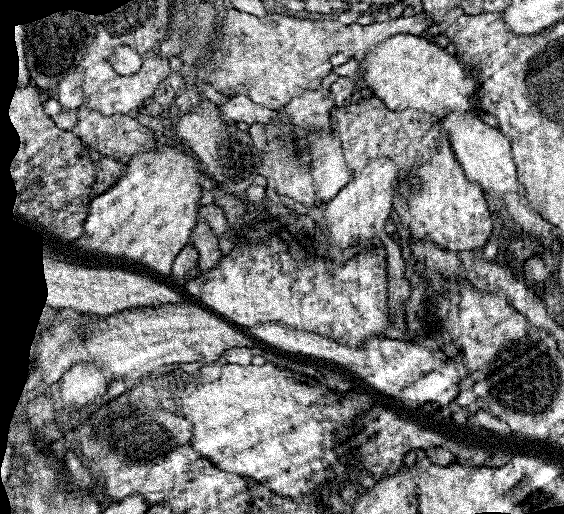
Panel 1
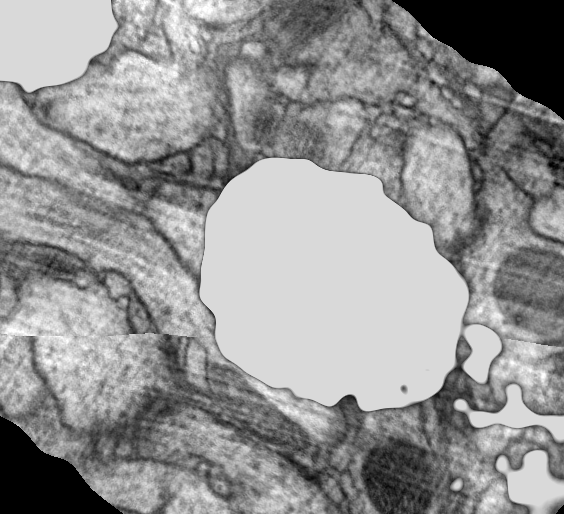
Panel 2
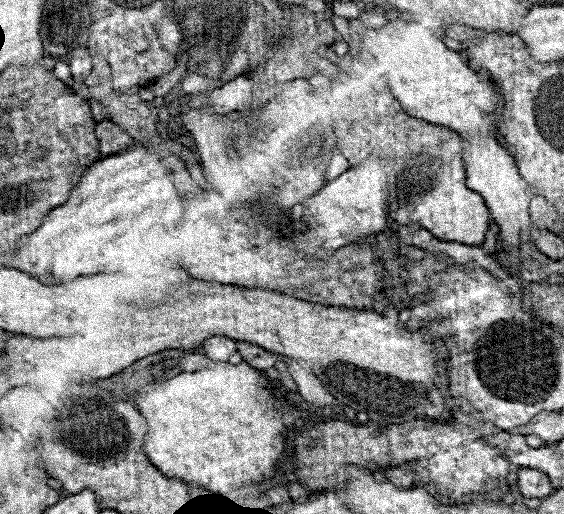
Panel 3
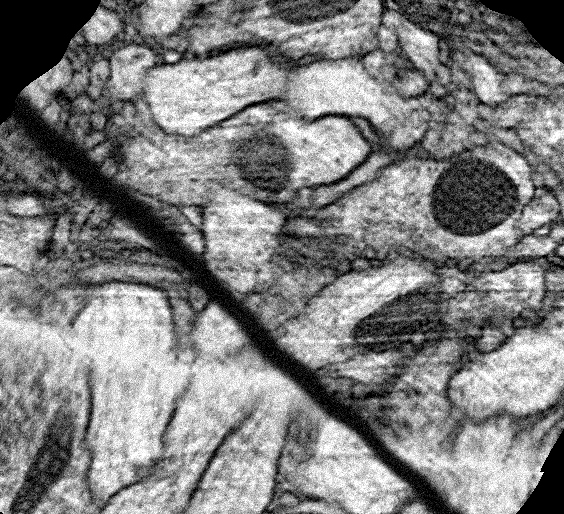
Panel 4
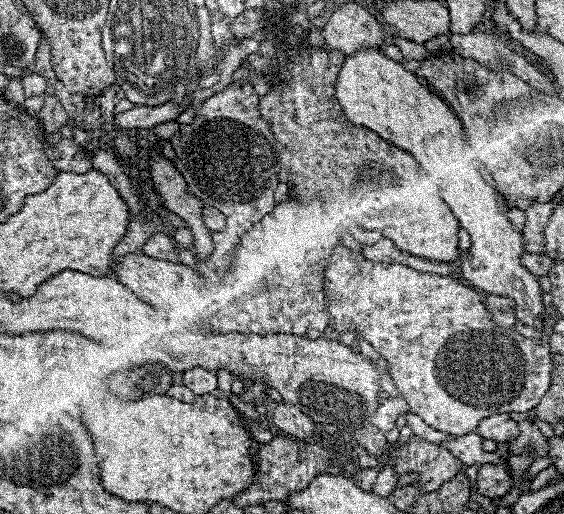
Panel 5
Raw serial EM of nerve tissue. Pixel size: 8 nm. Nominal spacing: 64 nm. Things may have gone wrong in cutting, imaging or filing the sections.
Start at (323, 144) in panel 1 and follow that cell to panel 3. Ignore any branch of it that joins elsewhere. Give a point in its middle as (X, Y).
(339, 165)

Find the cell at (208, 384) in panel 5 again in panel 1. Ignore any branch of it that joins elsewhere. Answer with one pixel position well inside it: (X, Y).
(237, 355)

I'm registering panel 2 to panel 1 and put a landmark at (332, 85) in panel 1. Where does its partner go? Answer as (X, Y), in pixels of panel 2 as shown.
(381, 115)

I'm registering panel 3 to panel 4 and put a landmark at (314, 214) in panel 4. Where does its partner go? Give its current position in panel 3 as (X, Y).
(400, 245)

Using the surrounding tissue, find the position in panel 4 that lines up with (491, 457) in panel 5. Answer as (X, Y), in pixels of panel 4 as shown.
(553, 238)

